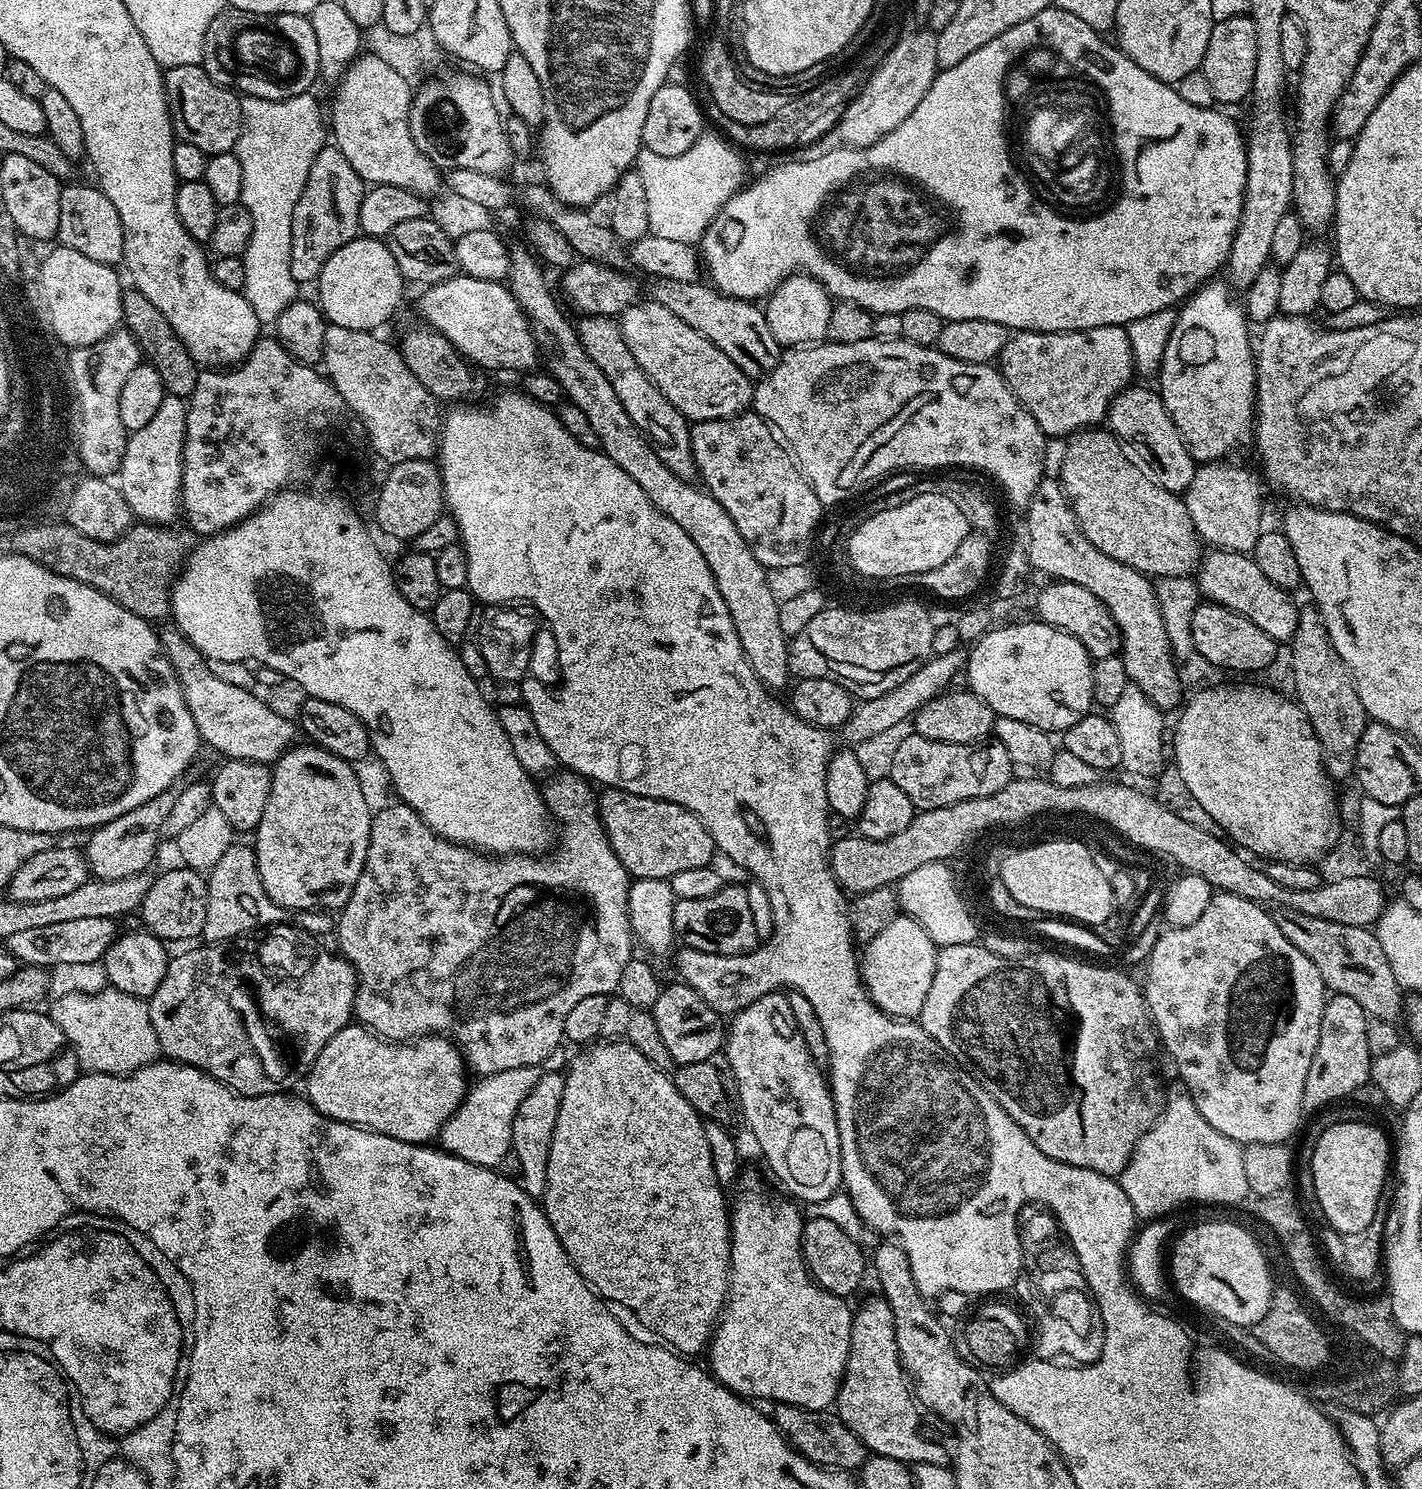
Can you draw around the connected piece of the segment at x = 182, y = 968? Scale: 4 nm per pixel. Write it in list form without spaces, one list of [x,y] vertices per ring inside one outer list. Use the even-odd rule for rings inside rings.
[[[281,922],[269,927],[263,934],[256,934],[251,938],[241,939],[239,942],[228,942],[223,946],[204,946],[208,948],[192,948],[189,952],[182,953],[181,956],[173,955],[168,962],[166,978],[162,978],[158,990],[154,990],[154,994],[148,1000],[150,1022],[154,1022],[154,1034],[158,1034],[161,1053],[167,1059],[175,1060],[177,1064],[189,1064],[210,1074],[218,1082],[222,1082],[227,1088],[233,1088],[243,1096],[261,1096],[295,1089],[295,1084],[299,1080],[301,1083],[307,1077],[313,1062],[326,1046],[326,1042],[330,1042],[330,1038],[334,1038],[334,1034],[338,1034],[338,1030],[345,1028],[353,1019],[357,982],[356,971],[352,969],[352,963],[335,951],[332,953],[319,948],[312,941],[315,939],[305,938],[301,929],[296,928],[291,928],[288,922]]]

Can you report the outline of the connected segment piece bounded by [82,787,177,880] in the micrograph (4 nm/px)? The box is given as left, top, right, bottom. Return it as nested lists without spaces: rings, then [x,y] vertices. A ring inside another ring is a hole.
[[[170,787],[158,794],[158,798],[150,798],[150,802],[142,802],[142,806],[134,806],[130,814],[122,814],[122,818],[114,818],[100,828],[91,829],[89,836],[92,837],[82,848],[89,873],[98,880],[114,880],[148,872],[160,844],[160,835],[165,835],[170,810],[174,810],[176,794],[177,789]]]

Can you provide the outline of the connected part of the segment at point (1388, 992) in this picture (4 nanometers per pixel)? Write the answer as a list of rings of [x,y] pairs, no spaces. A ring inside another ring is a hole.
[[[1283,909],[1276,916],[1276,925],[1314,966],[1318,966],[1318,974],[1322,974],[1322,982],[1329,993],[1346,998],[1354,998],[1358,1006],[1374,1020],[1401,1019],[1406,1003],[1405,993],[1400,983],[1394,978],[1394,970],[1390,970],[1390,962],[1386,962],[1386,953],[1382,950],[1382,942],[1378,942],[1372,928],[1358,926],[1342,926],[1342,922],[1326,922],[1326,918],[1310,918],[1310,914],[1302,914],[1298,910]]]

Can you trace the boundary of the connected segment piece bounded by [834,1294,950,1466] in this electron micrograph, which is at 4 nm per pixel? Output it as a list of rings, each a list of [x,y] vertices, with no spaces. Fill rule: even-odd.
[[[875,1294],[859,1309],[852,1314],[852,1329],[850,1330],[850,1354],[846,1362],[844,1377],[840,1383],[840,1389],[836,1395],[834,1411],[843,1424],[857,1435],[872,1454],[894,1458],[901,1463],[915,1466],[918,1464],[942,1464],[947,1465],[950,1460],[950,1452],[940,1444],[927,1440],[920,1433],[920,1416],[916,1413],[917,1401],[910,1391],[910,1380],[904,1371],[904,1365],[900,1362],[900,1351],[896,1341],[894,1330],[894,1310],[884,1301],[883,1295]]]

